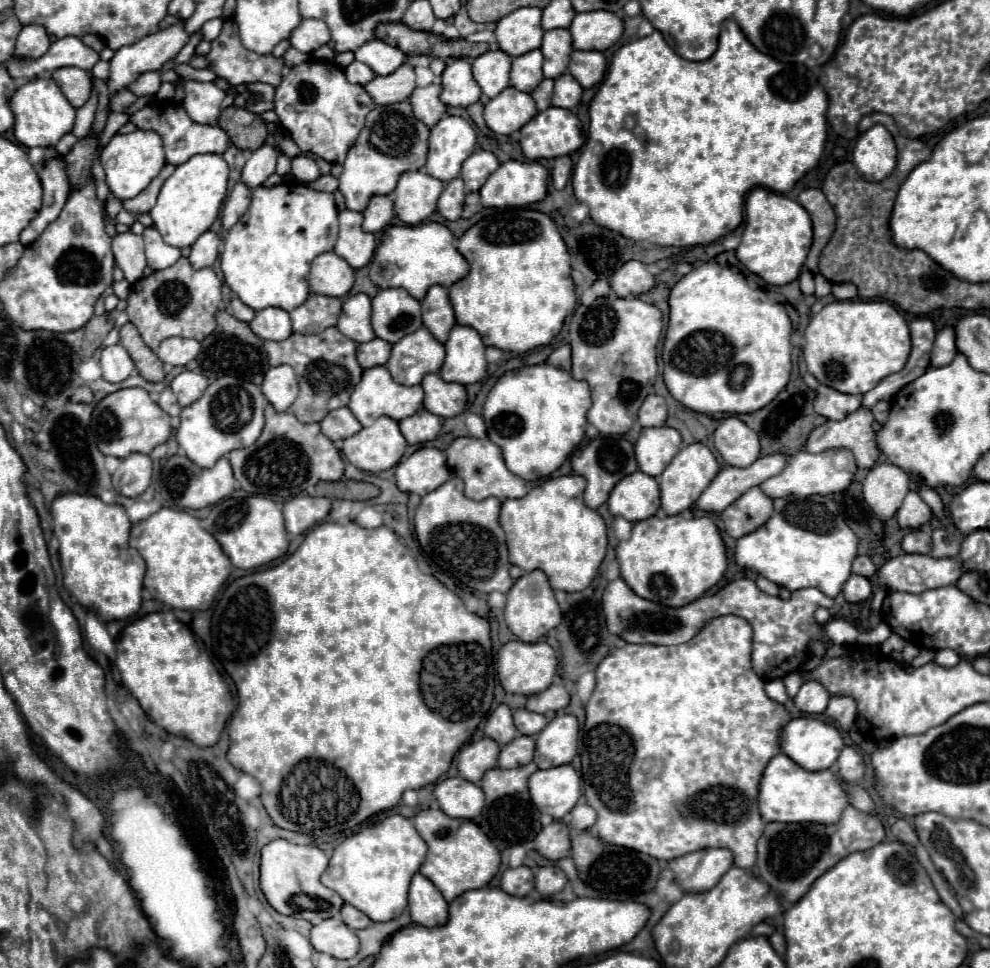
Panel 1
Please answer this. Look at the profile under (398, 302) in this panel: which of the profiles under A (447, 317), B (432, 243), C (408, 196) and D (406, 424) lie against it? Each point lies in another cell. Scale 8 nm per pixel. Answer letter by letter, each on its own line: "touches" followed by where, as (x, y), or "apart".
A: touches (420, 313)
B: touches (404, 289)
C: apart
D: apart

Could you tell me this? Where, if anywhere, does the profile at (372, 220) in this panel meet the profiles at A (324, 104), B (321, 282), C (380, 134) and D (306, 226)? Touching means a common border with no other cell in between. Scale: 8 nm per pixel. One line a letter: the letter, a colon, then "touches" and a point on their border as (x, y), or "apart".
A: apart
B: apart
C: touches (373, 197)
D: apart

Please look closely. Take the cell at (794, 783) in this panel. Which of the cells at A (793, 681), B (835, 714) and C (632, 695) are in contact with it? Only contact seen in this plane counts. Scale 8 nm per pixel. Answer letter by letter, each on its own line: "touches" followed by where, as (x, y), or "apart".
A: apart
B: apart
C: touches (758, 787)

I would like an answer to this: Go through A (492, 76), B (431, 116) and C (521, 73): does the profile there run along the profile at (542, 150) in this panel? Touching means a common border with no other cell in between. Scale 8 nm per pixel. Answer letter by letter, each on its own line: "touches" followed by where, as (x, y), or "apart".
A: apart
B: apart
C: apart

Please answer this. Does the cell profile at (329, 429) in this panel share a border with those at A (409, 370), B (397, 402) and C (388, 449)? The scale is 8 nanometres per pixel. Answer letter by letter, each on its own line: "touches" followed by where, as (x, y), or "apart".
A: apart
B: touches (355, 416)
C: touches (351, 435)

